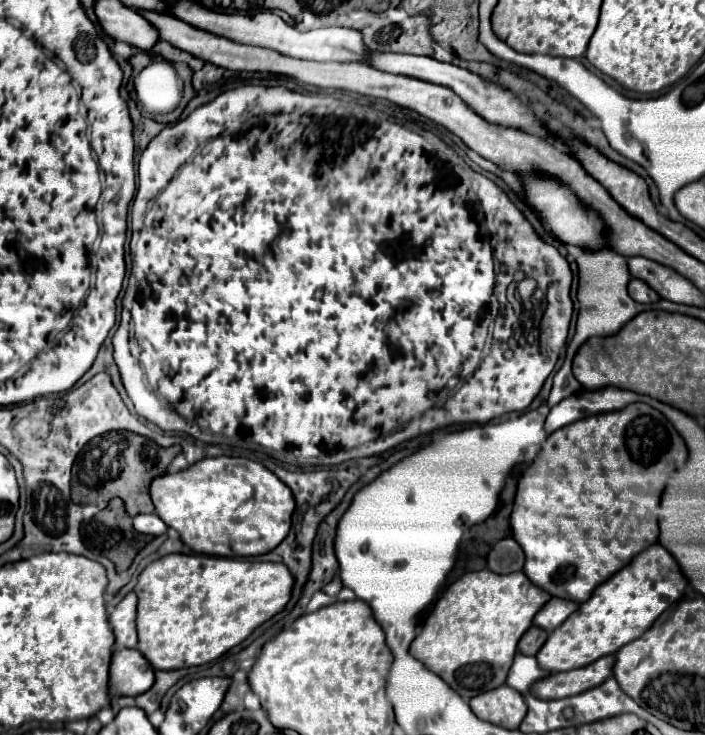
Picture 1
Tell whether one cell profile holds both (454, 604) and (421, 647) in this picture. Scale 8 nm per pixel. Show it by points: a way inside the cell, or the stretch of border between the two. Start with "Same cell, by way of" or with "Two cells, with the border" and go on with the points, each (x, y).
Same cell, by way of (434, 623)

